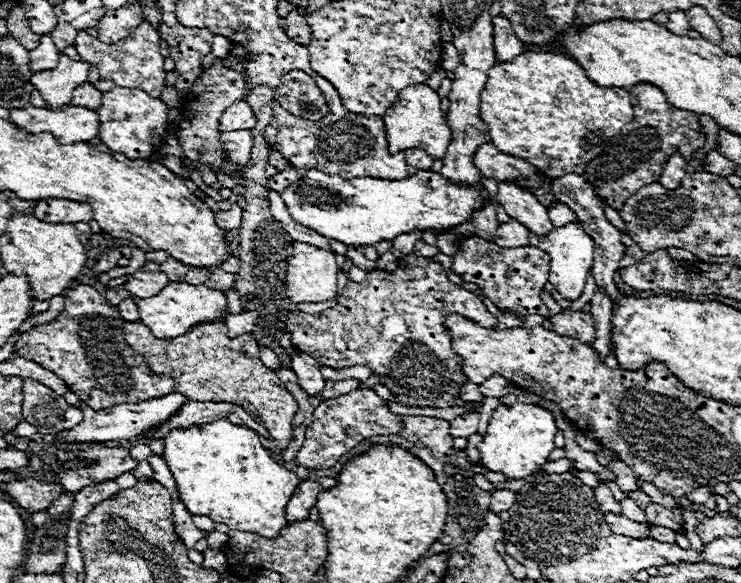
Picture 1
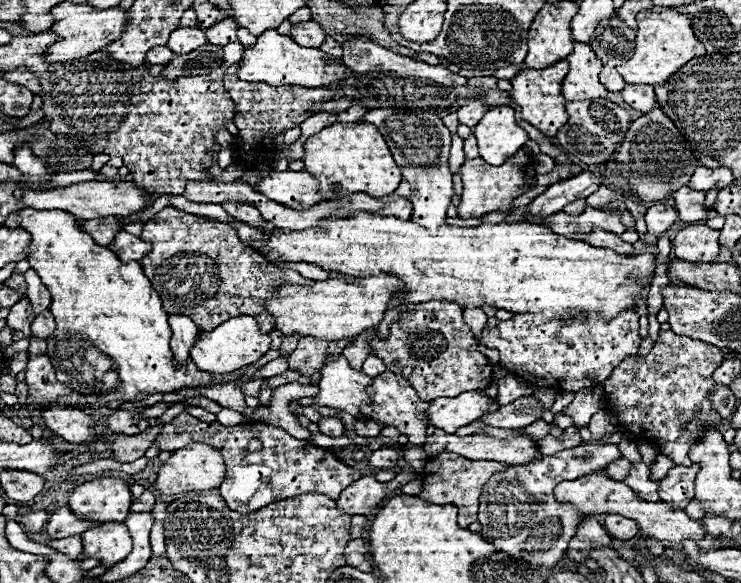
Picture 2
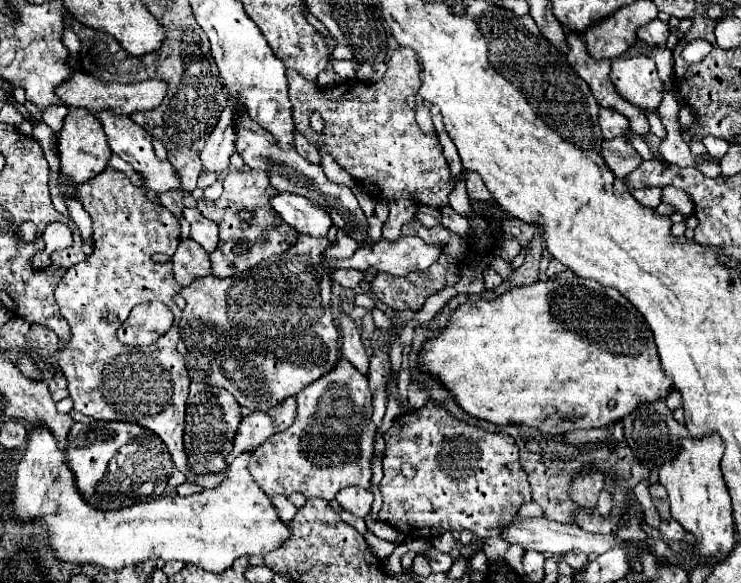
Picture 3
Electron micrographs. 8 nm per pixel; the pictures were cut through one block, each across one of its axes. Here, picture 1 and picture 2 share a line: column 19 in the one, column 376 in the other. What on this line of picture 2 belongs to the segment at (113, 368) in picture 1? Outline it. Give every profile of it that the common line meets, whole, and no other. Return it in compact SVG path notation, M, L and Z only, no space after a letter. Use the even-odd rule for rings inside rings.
M430 300L426 304L418 304L414 310L406 310L402 318L390 326L390 336L386 340L370 340L372 352L386 362L388 370L406 376L408 382L412 382L412 386L420 394L420 398L424 398L424 402L432 402L442 396L454 398L464 390L482 390L492 382L492 364L482 352L478 352L474 334L462 320L462 310L464 308L456 302Z

